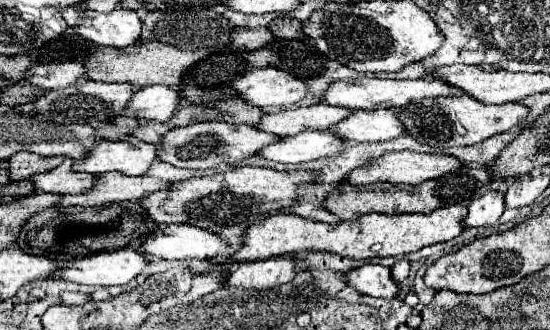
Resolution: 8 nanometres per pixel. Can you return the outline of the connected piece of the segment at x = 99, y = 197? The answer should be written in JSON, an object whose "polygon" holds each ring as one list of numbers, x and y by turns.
{"polygon":[[109,173,109,175,97,175,97,183,93,183,91,191,79,193,79,195,63,195,57,205,69,207,69,205,107,205,107,203,121,203,121,201,137,201,143,195,149,195,159,189,167,189,169,183,153,177,127,177,121,173]]}

